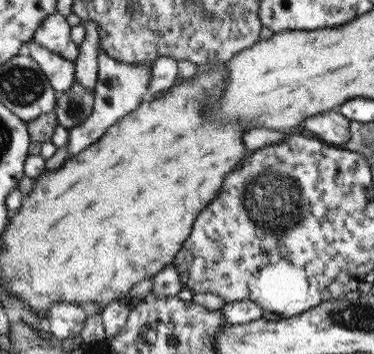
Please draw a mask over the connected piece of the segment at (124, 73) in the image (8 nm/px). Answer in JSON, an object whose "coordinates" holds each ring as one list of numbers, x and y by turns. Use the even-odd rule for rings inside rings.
{"coordinates":[[102,45,98,46,98,79,96,79,94,87,94,109,82,125,69,131,66,144,68,159,96,143,110,126,126,114,133,112,149,98,150,76,152,76,152,65,148,65,148,63,136,63,136,65,120,63,120,61,112,59,102,48]]}

